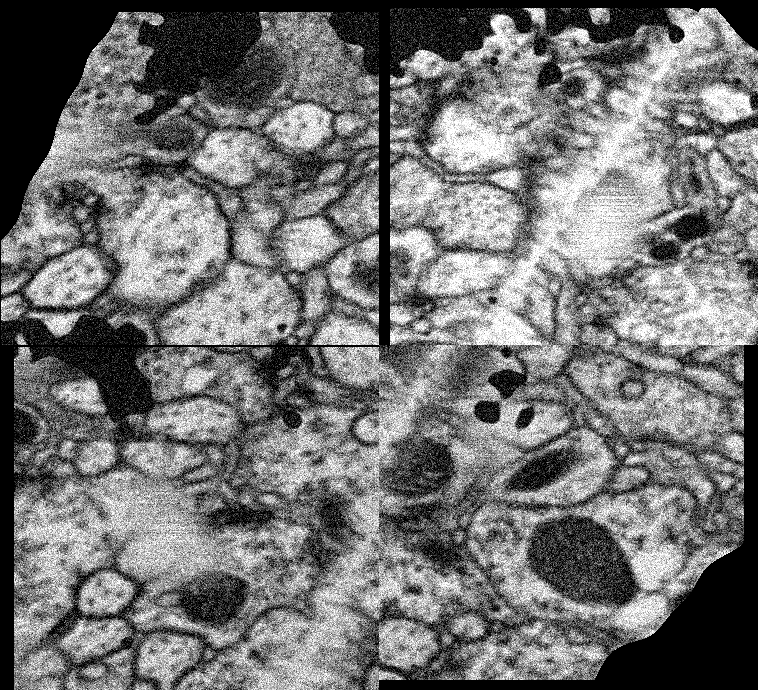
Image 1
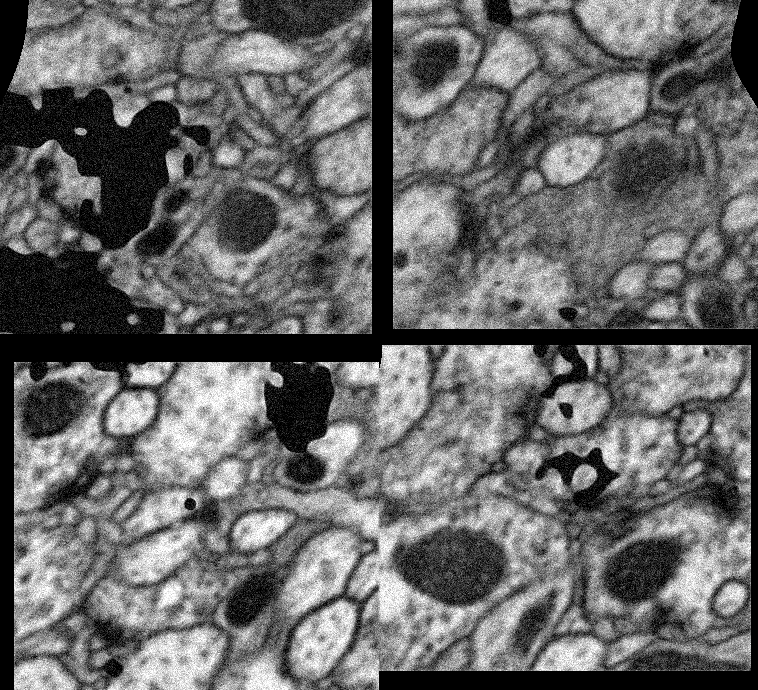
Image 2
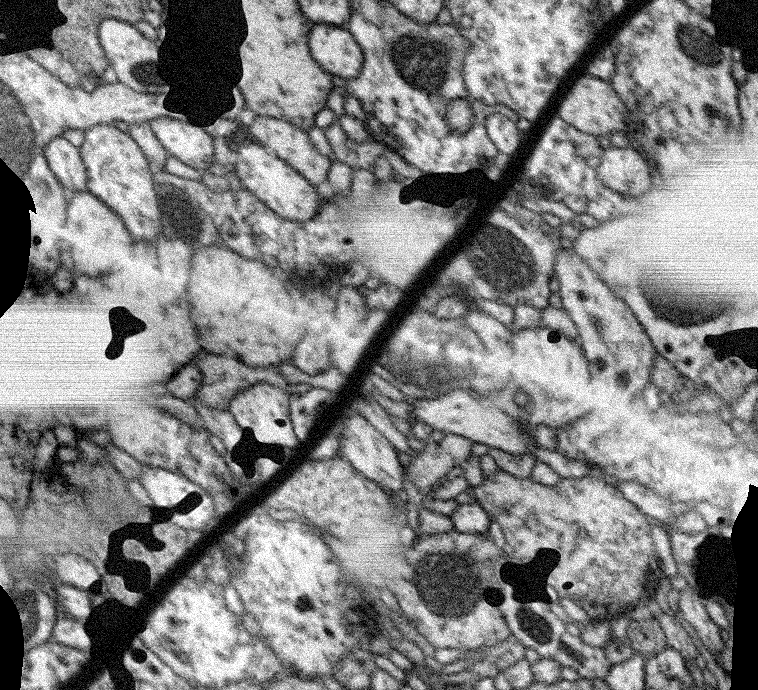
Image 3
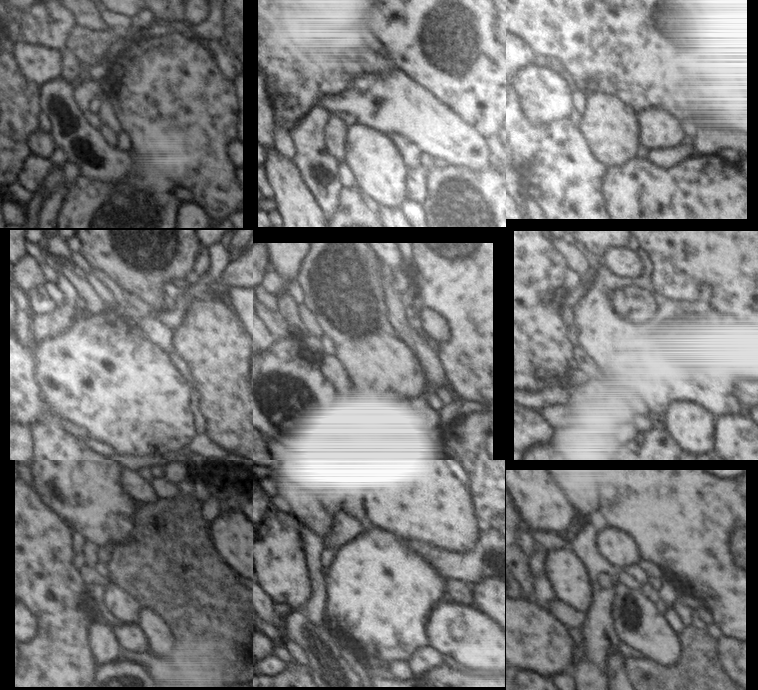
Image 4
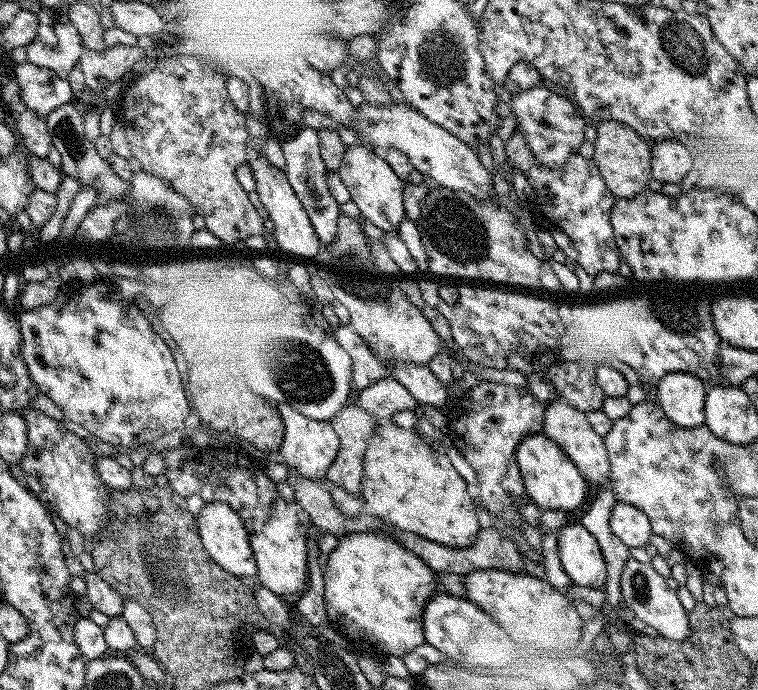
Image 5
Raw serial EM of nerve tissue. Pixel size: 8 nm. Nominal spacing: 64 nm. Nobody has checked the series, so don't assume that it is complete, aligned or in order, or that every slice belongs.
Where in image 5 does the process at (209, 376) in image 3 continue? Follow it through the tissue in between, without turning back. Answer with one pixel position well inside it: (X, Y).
(353, 425)

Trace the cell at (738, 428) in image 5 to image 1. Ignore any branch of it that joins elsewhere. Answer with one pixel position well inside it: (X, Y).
(107, 593)

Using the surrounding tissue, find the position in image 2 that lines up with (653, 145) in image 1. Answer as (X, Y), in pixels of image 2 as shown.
(235, 287)

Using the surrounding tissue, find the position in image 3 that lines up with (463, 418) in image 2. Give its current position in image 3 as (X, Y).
(701, 140)

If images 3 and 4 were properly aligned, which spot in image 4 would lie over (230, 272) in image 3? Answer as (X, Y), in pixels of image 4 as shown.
(458, 513)

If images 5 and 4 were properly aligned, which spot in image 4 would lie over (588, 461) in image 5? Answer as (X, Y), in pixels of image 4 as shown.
(575, 488)

